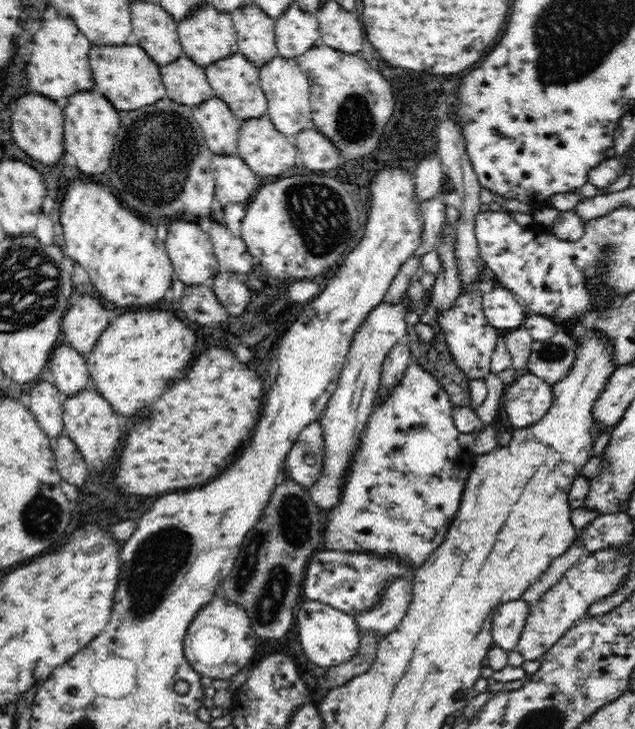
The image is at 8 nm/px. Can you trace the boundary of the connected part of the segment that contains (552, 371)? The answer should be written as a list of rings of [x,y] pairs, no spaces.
[[[565,332],[546,340],[533,339],[526,370],[548,384],[558,382],[575,359],[575,342]]]

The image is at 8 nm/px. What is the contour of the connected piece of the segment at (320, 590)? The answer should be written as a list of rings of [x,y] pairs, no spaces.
[[[322,549],[314,551],[305,568],[301,588],[303,599],[318,601],[345,613],[354,613],[373,605],[381,595],[383,582],[390,577],[412,576],[406,564],[399,564],[393,558],[376,558],[371,554],[340,552]]]

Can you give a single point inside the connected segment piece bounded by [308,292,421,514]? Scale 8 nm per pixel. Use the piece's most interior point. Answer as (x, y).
(350, 405)

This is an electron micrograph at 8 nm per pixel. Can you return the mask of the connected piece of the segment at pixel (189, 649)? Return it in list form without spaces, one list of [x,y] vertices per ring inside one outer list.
[[[220,594],[214,596],[202,607],[184,638],[183,652],[186,661],[200,673],[213,680],[227,680],[241,670],[245,670],[256,654],[257,635],[251,628],[246,609]]]

